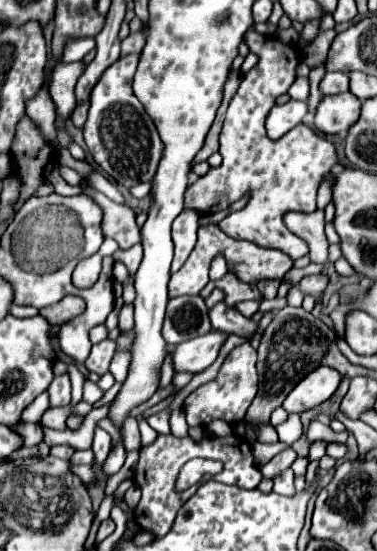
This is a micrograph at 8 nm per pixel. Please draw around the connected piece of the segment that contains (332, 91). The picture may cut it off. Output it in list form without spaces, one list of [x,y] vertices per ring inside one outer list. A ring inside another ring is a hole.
[[[325,73],[319,83],[323,95],[339,95],[349,89],[349,75],[347,73]]]

